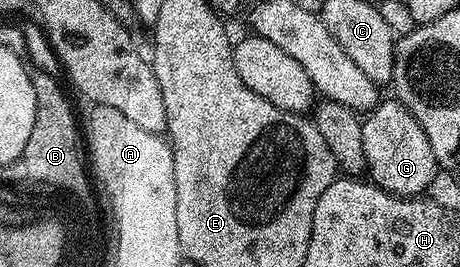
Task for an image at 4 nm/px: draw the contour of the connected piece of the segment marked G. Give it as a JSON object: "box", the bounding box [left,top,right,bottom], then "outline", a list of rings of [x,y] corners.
{"box":[362,99,440,197],"outline":[[[397,99],[379,100],[378,104],[365,114],[362,121],[362,154],[366,160],[365,172],[370,172],[367,173],[369,180],[398,197],[417,197],[425,194],[426,188],[434,181],[434,172],[439,172],[440,169],[432,151],[432,143],[428,143],[428,135],[424,135],[424,127],[420,127],[417,119]]]}

